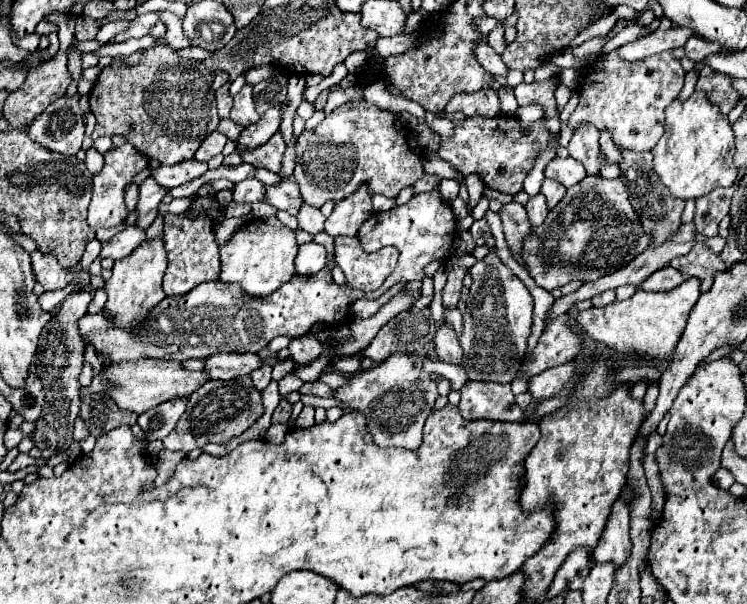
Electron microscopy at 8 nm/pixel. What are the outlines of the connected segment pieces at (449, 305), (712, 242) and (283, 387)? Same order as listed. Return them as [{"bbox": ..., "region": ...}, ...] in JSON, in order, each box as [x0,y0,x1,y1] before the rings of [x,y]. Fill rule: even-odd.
[{"bbox":[443,267,467,309],"region":[[[453,267],[451,269],[449,279],[447,279],[447,285],[443,289],[443,307],[445,309],[455,309],[457,307],[465,273],[467,273],[467,269],[463,269],[463,267]]]},{"bbox":[695,233,726,254],"region":[[[697,233],[695,236],[696,241],[700,241],[705,243],[708,247],[710,247],[715,253],[720,254],[723,250],[723,247],[726,244],[726,239],[721,238],[720,236],[715,237],[705,237],[700,233]]]},{"bbox":[279,373,303,397],"region":[[[287,373],[287,375],[279,381],[279,393],[281,393],[283,397],[287,397],[291,391],[299,391],[301,385],[303,385],[301,379],[293,377],[293,373]]]}]

